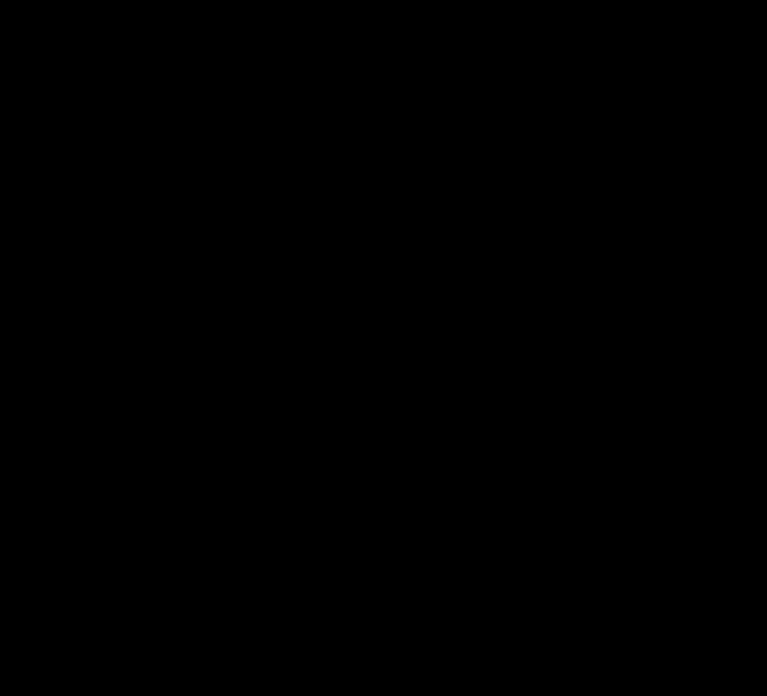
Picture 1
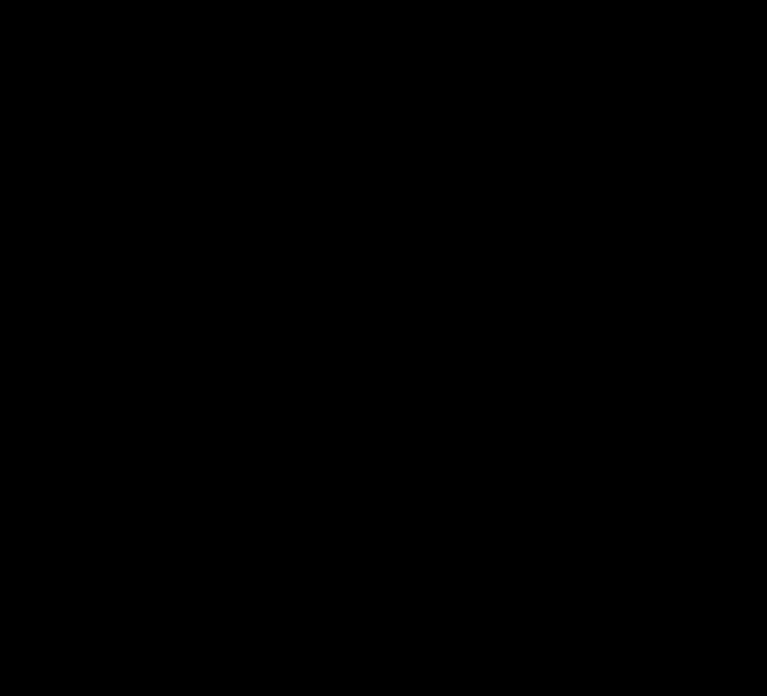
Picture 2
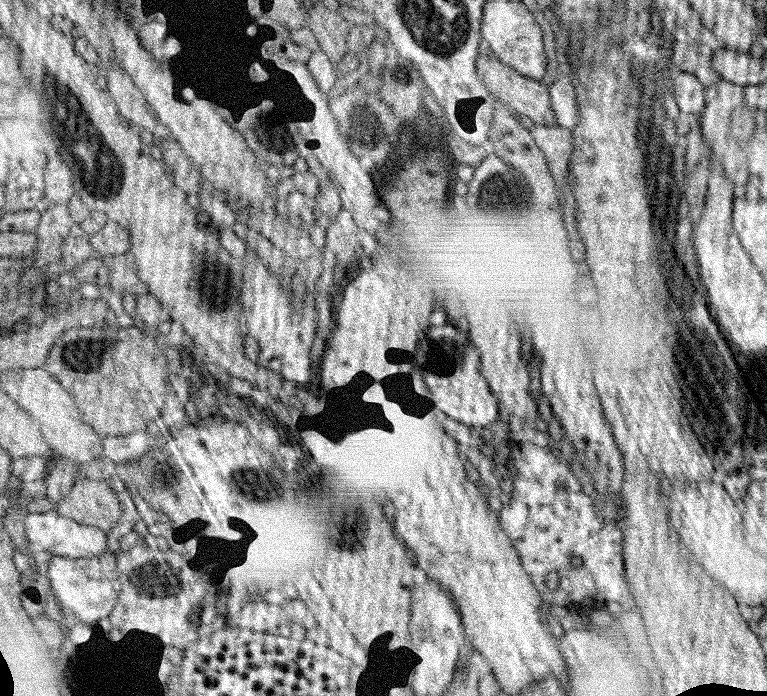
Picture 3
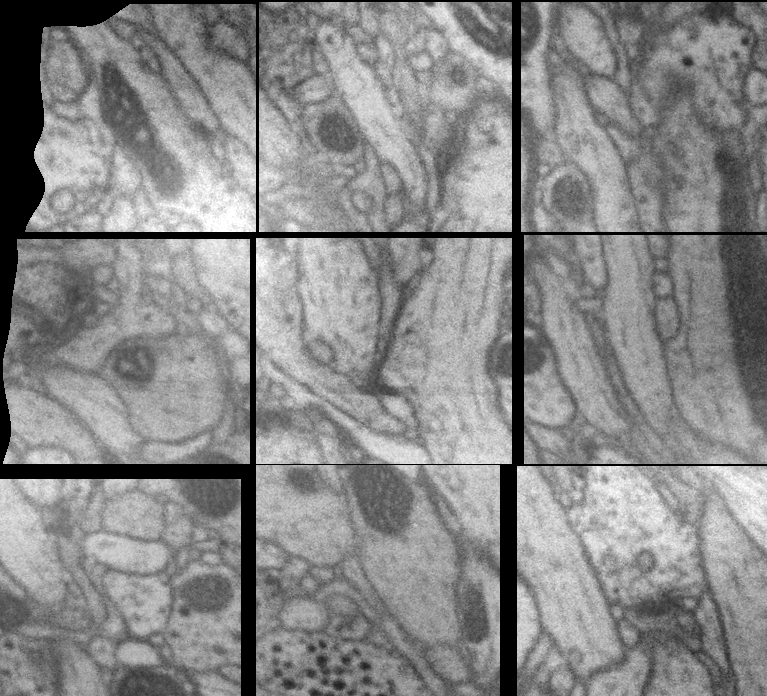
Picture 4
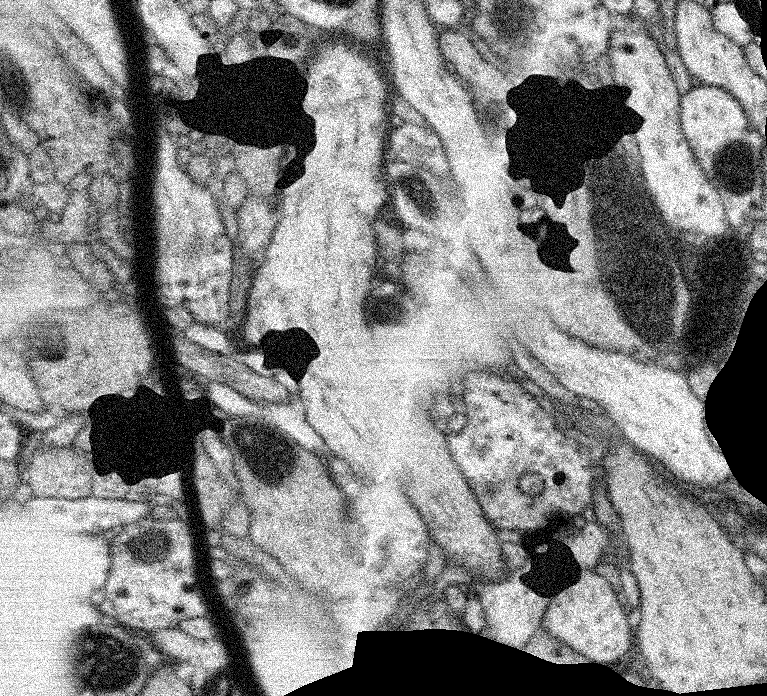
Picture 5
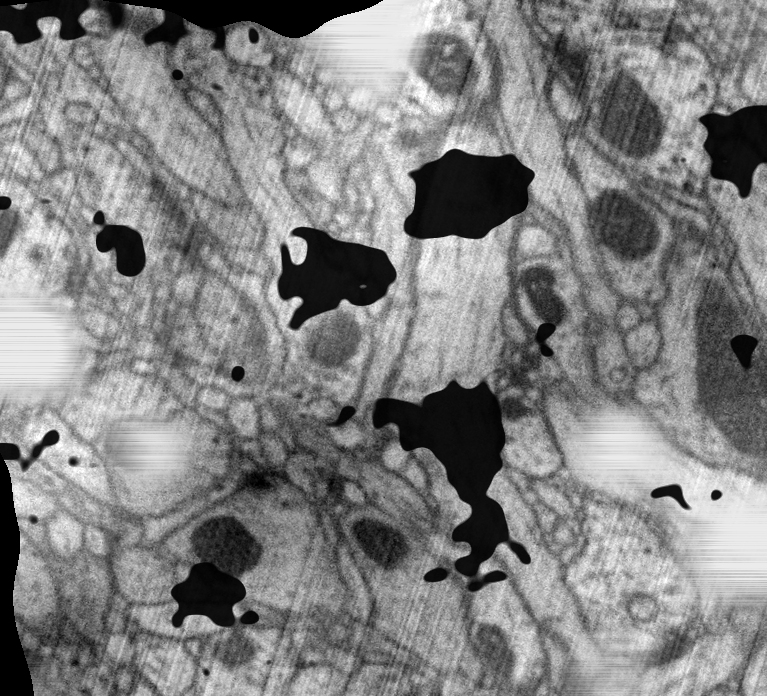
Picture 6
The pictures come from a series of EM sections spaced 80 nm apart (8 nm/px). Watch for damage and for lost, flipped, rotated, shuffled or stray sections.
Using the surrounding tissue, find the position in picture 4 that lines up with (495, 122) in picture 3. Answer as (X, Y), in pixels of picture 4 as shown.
(565, 119)

